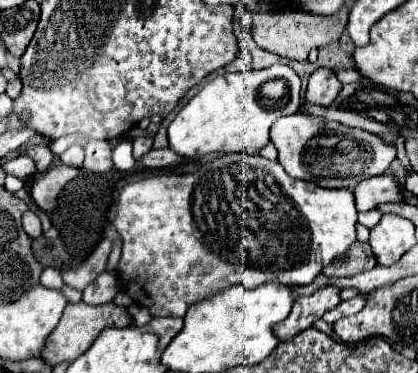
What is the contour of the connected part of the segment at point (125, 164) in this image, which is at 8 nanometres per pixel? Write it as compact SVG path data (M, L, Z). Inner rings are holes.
M122 140L122 142L114 148L112 160L114 160L116 170L124 170L124 172L132 170L132 168L136 166L134 156L132 156L132 142L130 142L130 140Z

